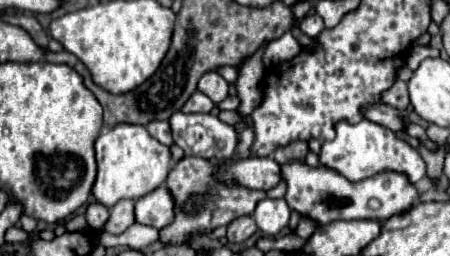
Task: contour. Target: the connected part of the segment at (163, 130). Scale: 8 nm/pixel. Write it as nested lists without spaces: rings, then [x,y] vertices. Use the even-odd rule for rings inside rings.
[[[156,121],[156,123],[148,123],[148,133],[154,137],[154,139],[158,139],[160,143],[164,143],[164,145],[172,145],[174,141],[172,141],[172,135],[170,135],[170,125],[168,125],[168,121]]]

